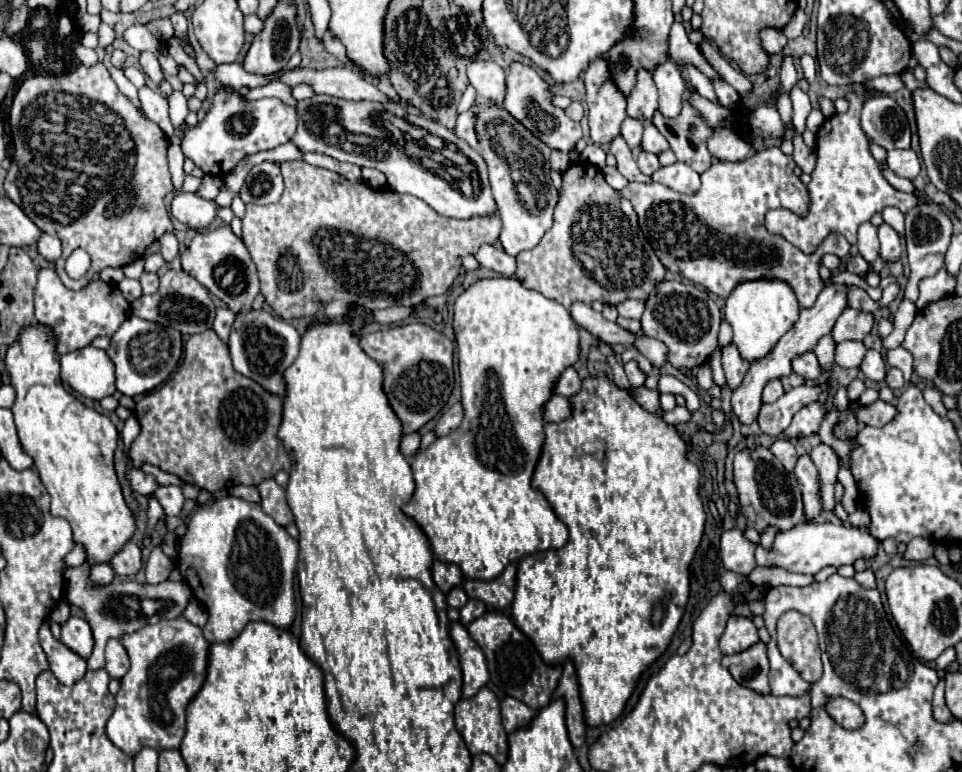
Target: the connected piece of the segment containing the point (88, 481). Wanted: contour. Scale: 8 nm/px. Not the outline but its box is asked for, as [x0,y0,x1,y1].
[6,325,136,565]

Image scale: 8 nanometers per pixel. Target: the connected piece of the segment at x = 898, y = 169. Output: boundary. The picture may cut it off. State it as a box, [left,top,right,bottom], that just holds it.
[886,149,920,179]

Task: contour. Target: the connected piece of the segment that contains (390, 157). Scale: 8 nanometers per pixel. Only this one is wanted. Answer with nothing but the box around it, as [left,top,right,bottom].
[290,95,496,219]

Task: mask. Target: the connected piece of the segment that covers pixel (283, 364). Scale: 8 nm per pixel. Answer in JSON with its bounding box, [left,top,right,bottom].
[228,309,300,399]

